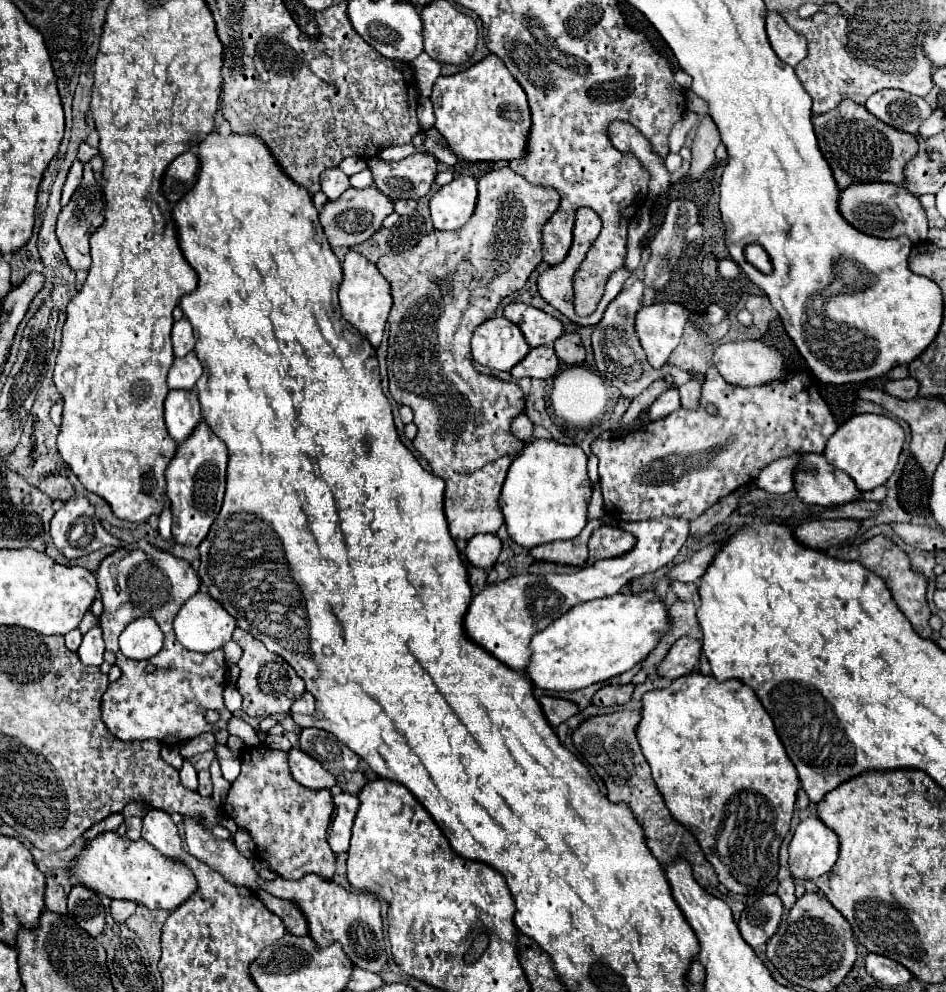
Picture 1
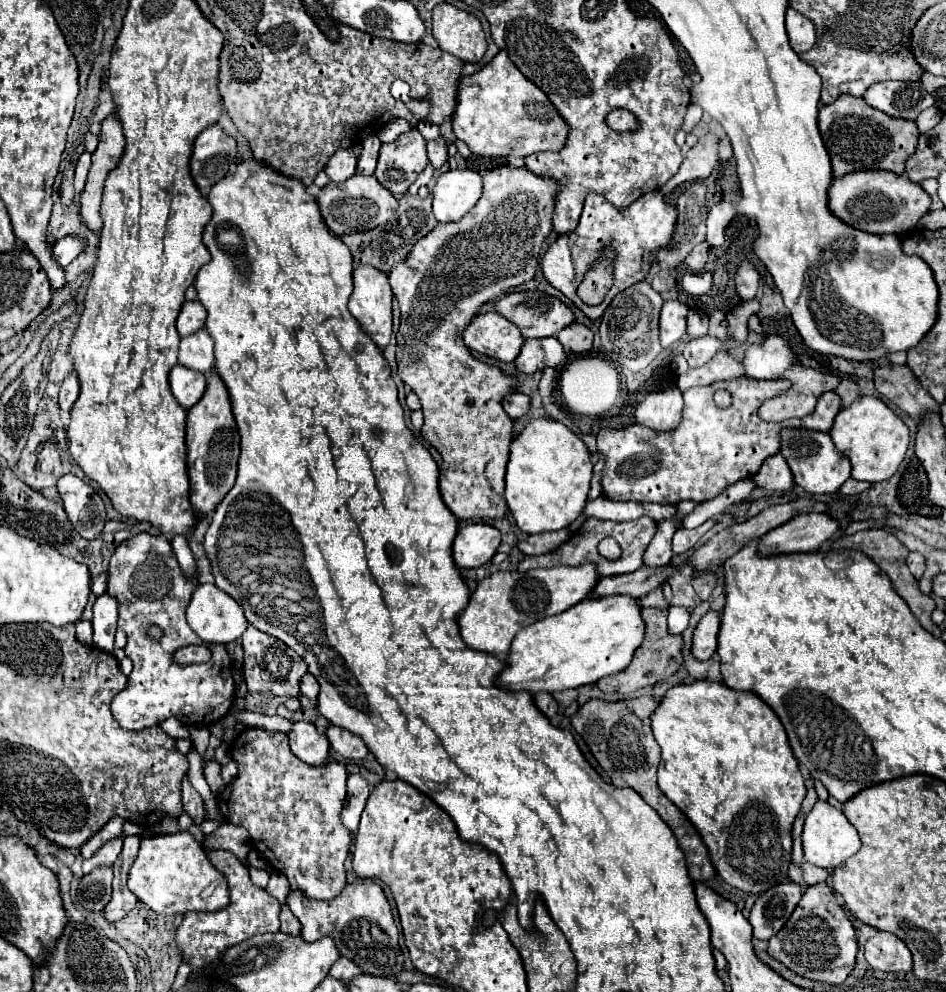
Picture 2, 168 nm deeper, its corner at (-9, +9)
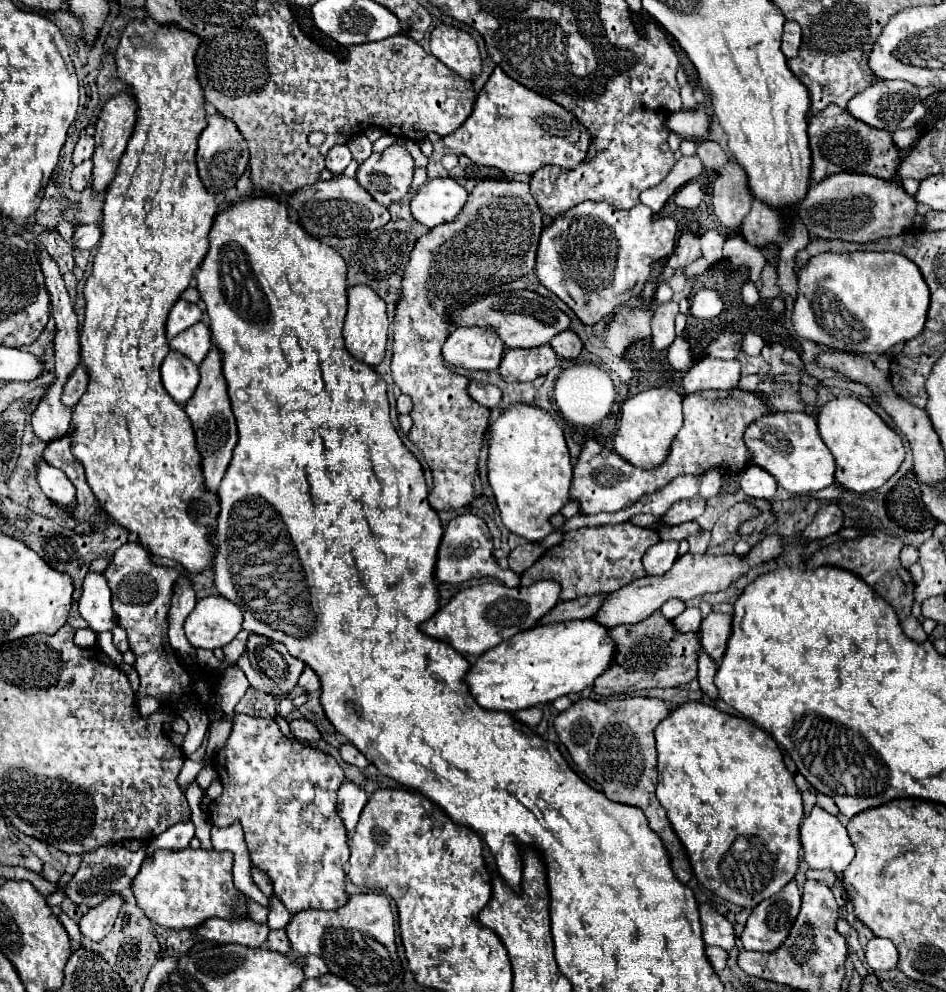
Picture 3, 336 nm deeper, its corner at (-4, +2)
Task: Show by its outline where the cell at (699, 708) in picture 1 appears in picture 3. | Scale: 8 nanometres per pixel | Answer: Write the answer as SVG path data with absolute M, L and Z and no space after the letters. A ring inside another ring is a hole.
M685 702L681 706L677 706L663 722L659 722L659 726L655 728L655 740L657 740L657 754L659 754L659 782L657 782L657 798L661 802L661 806L667 810L667 818L673 826L673 830L677 832L677 836L681 838L681 842L685 844L685 850L689 852L689 860L693 864L693 872L697 876L697 880L711 892L715 892L717 896L737 904L737 906L757 906L761 900L771 898L773 894L777 894L797 872L797 862L799 862L799 824L803 818L803 800L801 800L801 792L793 782L791 772L787 770L785 762L783 762L783 754L781 748L777 746L777 742L761 728L753 726L749 720L739 718L739 716L731 716L725 714L721 710L717 710L715 706L703 704L703 702ZM737 836L747 836L749 838L749 848L747 850L733 850L731 844L735 842Z

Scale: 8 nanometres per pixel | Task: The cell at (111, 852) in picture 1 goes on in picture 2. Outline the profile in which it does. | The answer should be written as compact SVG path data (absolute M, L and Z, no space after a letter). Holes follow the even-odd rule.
M188 831L154 835L140 843L138 857L128 877L130 891L154 913L184 915L188 911L218 911L230 903L228 881L214 869L206 851Z

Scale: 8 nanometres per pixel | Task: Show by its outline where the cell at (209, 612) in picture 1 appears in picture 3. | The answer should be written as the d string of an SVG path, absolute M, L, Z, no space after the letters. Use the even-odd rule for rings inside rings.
M205 596L197 600L185 620L185 636L193 648L223 648L241 632L241 610L223 596Z

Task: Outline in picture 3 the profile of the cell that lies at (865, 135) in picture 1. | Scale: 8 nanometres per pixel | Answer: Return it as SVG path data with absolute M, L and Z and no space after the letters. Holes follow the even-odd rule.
M829 104L823 112L811 116L807 132L813 156L813 182L821 182L827 176L839 172L871 174L883 180L891 180L899 166L899 148L893 142L893 134L863 124L861 120L855 120L845 108L839 108L837 104Z

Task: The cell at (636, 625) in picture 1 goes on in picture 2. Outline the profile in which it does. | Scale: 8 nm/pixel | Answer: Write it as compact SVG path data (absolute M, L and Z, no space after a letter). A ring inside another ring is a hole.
M624 595L588 597L560 615L520 629L504 661L506 667L498 675L498 685L508 691L528 693L556 693L590 685L626 669L642 639L644 621L636 599Z

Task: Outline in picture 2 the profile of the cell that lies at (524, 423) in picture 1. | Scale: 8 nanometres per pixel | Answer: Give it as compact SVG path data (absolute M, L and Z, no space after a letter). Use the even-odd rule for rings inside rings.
M510 393L504 397L504 411L514 419L514 417L522 417L524 413L528 413L530 409L530 399L524 393Z

